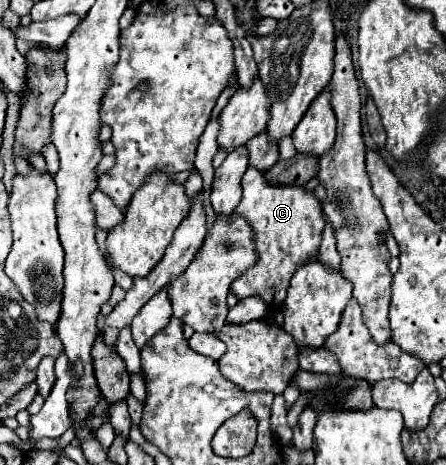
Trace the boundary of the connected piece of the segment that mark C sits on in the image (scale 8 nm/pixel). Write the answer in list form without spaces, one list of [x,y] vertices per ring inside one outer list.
[[[247,170],[243,176],[243,198],[233,214],[249,222],[259,258],[249,270],[233,280],[231,292],[239,300],[259,296],[271,310],[277,310],[287,296],[293,272],[319,256],[325,226],[321,202],[313,192],[307,192],[301,186],[265,186],[257,170]]]

